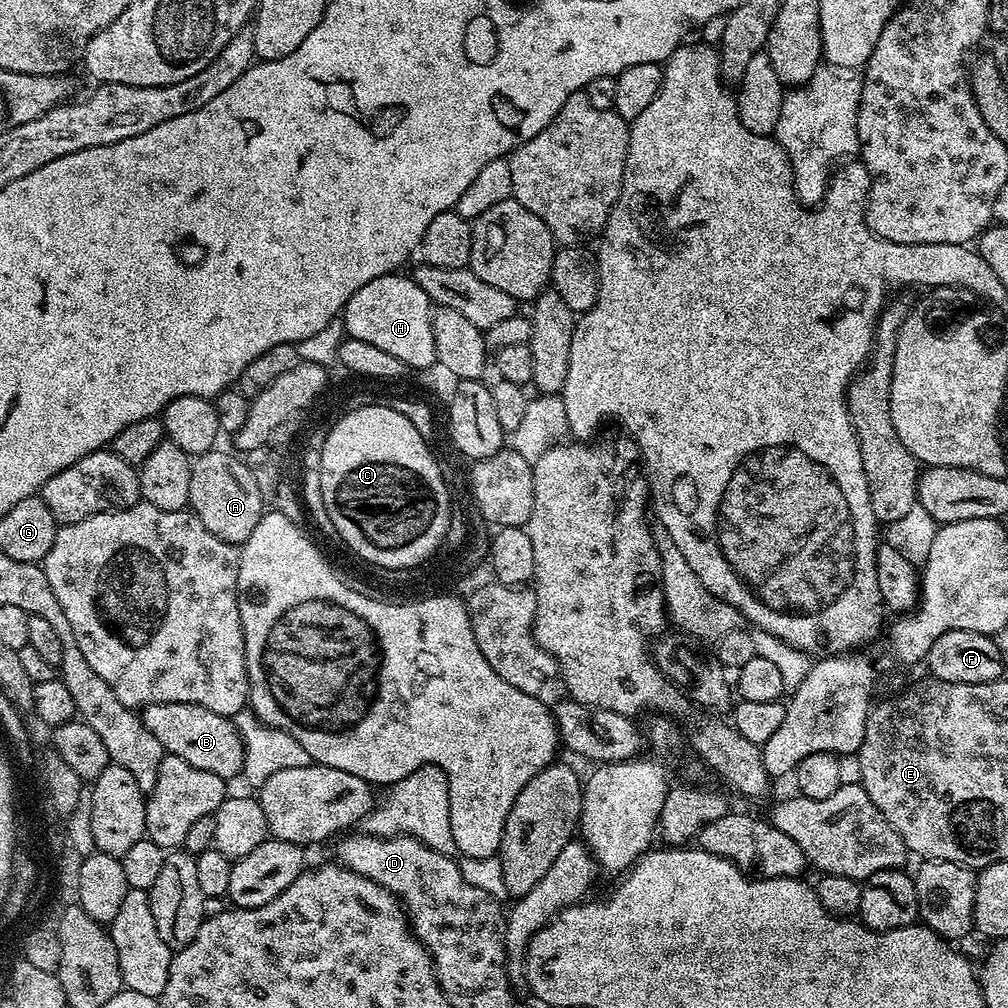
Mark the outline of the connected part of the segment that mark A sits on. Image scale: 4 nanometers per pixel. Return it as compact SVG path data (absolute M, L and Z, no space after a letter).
M220 451L203 452L192 460L188 508L198 518L198 522L210 530L210 534L222 538L222 542L242 546L250 534L254 534L254 526L258 526L264 517L266 505L247 463L231 451Z

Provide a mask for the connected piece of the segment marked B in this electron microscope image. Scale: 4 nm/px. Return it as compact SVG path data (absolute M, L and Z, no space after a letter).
M158 702L146 706L139 713L140 721L162 742L165 753L182 758L182 762L190 762L190 766L198 766L198 770L210 770L210 774L218 774L225 782L232 782L235 776L239 777L244 770L244 743L236 729L235 719L214 714L214 710L206 710L206 706L197 704L183 704L182 702Z

